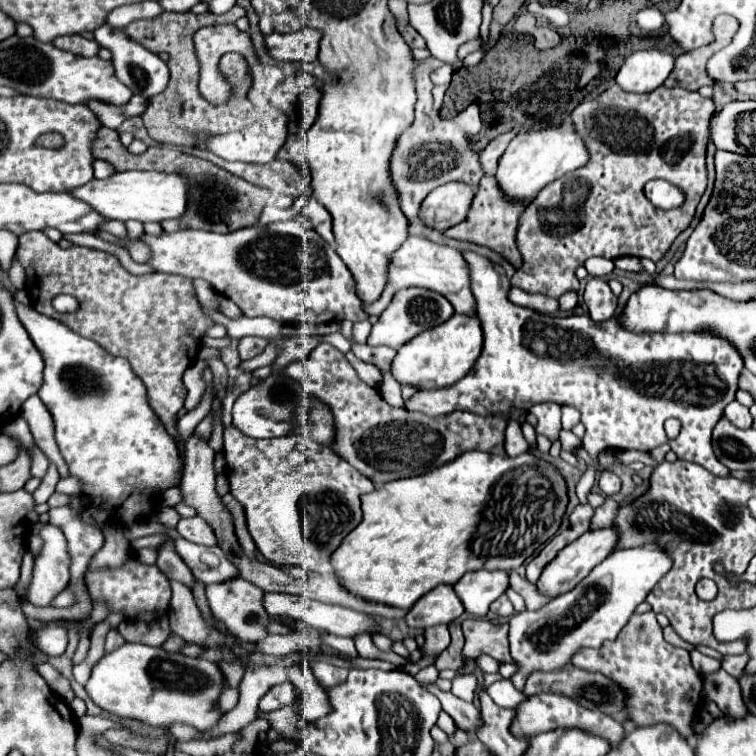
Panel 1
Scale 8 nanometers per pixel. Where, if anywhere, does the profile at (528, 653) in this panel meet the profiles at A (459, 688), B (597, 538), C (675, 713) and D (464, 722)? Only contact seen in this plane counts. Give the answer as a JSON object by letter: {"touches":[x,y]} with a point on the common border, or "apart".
{"A":"apart","B":{"touches":[587,575]},"C":{"touches":[604,642]},"D":"apart"}

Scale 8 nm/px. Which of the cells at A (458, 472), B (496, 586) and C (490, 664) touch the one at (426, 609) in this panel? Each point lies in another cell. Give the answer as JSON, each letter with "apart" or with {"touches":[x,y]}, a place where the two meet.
{"A":{"touches":[429,591]},"B":{"touches":[459,600]},"C":"apart"}

